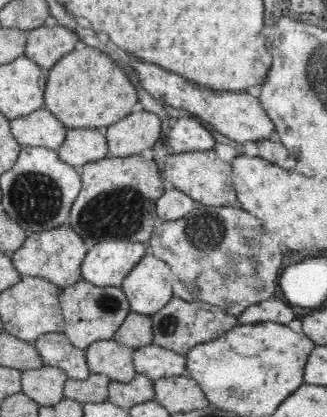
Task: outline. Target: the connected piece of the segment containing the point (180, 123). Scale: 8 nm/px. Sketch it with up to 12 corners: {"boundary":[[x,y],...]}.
{"boundary":[[178,118],[163,136],[171,153],[213,150],[202,123]]}

